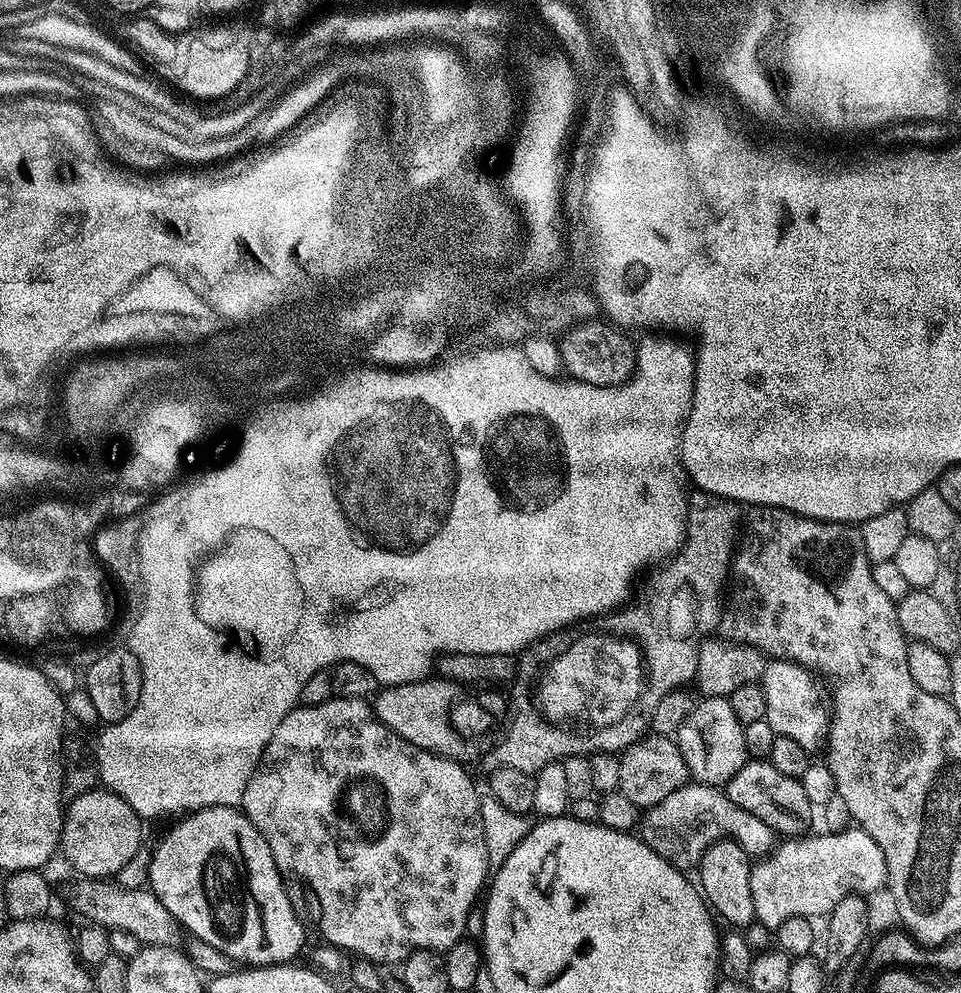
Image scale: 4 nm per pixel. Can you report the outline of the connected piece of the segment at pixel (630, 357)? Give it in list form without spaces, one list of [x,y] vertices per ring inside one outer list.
[[[579,322],[573,324],[560,338],[560,363],[563,371],[571,379],[581,380],[584,384],[593,384],[596,388],[614,388],[631,380],[636,370],[637,345],[632,344],[631,335],[611,323],[590,324]]]

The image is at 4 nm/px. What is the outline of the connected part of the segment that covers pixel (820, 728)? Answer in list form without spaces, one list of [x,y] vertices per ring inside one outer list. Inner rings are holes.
[[[769,659],[764,665],[764,673],[760,675],[758,681],[760,689],[764,692],[766,700],[766,714],[764,719],[770,722],[770,726],[778,736],[786,738],[794,738],[794,742],[798,742],[798,746],[815,750],[816,747],[821,747],[822,741],[825,739],[828,730],[829,713],[820,705],[820,694],[816,690],[813,675],[807,669],[798,664],[793,664],[788,660]]]

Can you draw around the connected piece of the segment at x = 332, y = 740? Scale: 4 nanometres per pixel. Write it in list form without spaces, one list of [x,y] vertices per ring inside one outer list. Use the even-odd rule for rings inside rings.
[[[336,696],[331,700],[322,702],[318,706],[297,706],[293,708],[290,714],[286,714],[286,718],[282,718],[282,722],[278,726],[278,730],[274,730],[274,738],[270,738],[270,742],[264,748],[264,753],[260,759],[260,765],[256,767],[256,773],[250,778],[250,782],[244,791],[242,801],[242,811],[245,816],[250,818],[250,822],[254,822],[254,826],[258,830],[258,834],[262,834],[262,838],[266,838],[266,842],[270,846],[270,854],[274,854],[274,862],[280,867],[281,873],[289,874],[293,872],[296,876],[301,876],[305,880],[307,887],[314,893],[322,906],[321,922],[318,925],[318,931],[325,936],[324,940],[334,948],[343,950],[345,953],[356,952],[357,957],[365,960],[371,960],[377,965],[384,964],[399,965],[414,950],[422,950],[423,948],[434,948],[437,950],[447,950],[453,948],[458,941],[465,935],[464,927],[468,924],[468,915],[472,912],[472,907],[476,904],[476,899],[481,899],[482,893],[486,888],[486,881],[490,876],[490,867],[487,860],[486,839],[482,834],[482,814],[480,813],[481,793],[476,793],[476,784],[468,777],[468,772],[463,763],[458,760],[447,760],[441,756],[435,756],[432,752],[422,750],[418,746],[414,746],[410,742],[406,742],[406,738],[402,738],[398,734],[394,734],[394,730],[390,730],[376,716],[373,705],[366,700],[355,700],[354,698],[342,698]]]

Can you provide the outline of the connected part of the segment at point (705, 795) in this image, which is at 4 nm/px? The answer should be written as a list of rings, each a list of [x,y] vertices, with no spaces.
[[[689,782],[682,785],[674,794],[666,794],[662,802],[647,809],[641,815],[638,835],[650,850],[654,850],[666,862],[681,870],[695,869],[702,854],[715,840],[731,838],[739,842],[749,857],[760,857],[770,852],[774,846],[774,833],[762,818],[754,818],[742,806],[730,802],[727,791],[710,784]]]

